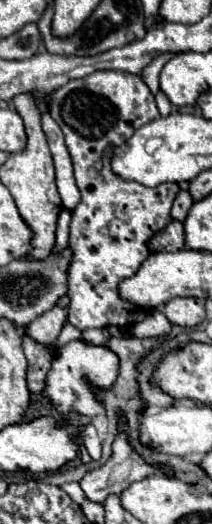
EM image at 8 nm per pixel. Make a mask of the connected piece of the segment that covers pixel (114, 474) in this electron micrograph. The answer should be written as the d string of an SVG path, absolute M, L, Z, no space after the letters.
M120 412L120 414L118 414L118 434L116 434L114 444L112 444L112 458L110 458L104 466L100 466L100 468L88 472L88 474L84 476L84 480L80 482L80 486L82 486L84 494L86 494L90 500L104 504L104 498L106 498L108 494L122 494L124 488L128 488L132 482L144 480L144 478L148 478L148 476L152 476L152 474L172 476L174 470L172 470L170 466L162 466L162 464L156 464L156 462L146 462L146 460L130 446L128 420L126 420L124 412Z

